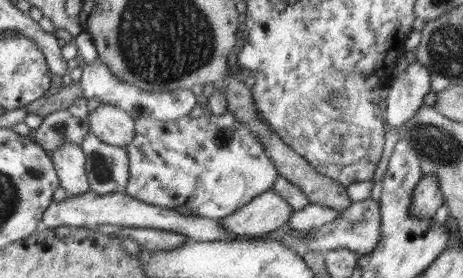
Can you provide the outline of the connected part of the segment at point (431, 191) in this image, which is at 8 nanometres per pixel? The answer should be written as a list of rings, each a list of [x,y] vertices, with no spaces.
[[[434,174],[421,176],[412,193],[411,216],[419,220],[433,218],[442,207],[442,202],[444,199],[442,199],[439,179]]]

